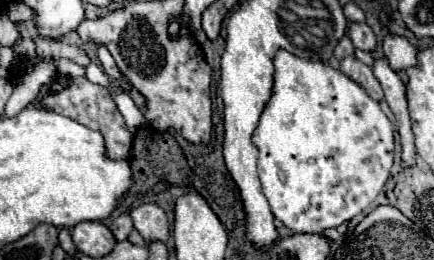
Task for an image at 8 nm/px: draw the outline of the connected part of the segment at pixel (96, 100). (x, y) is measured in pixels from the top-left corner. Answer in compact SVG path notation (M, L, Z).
M86 76L68 78L68 86L60 92L52 92L50 86L44 84L40 88L40 94L36 96L34 104L40 106L40 108L46 108L46 110L52 110L56 114L68 116L68 118L72 118L72 120L76 120L76 122L80 122L80 124L84 124L92 130L98 130L104 136L108 158L112 158L112 160L126 160L128 158L130 144L132 144L132 132L128 130L122 114L118 112L108 88L92 84Z

